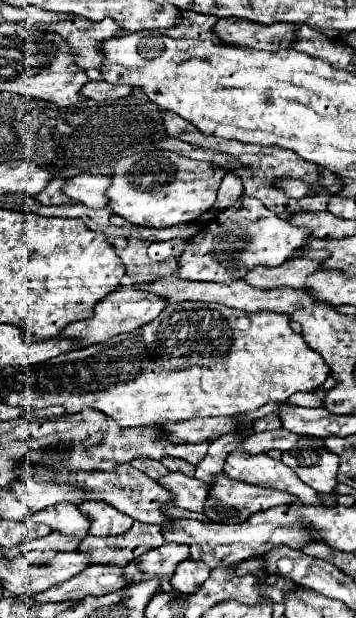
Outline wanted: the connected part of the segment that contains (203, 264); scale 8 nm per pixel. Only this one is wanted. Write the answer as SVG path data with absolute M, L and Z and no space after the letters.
M240 195L232 207L224 209L214 221L210 221L186 243L186 249L178 259L180 279L232 283L244 279L244 275L256 265L276 267L284 263L296 255L296 251L308 239L308 227L296 227L294 223L280 219L276 213L268 211L258 199Z

